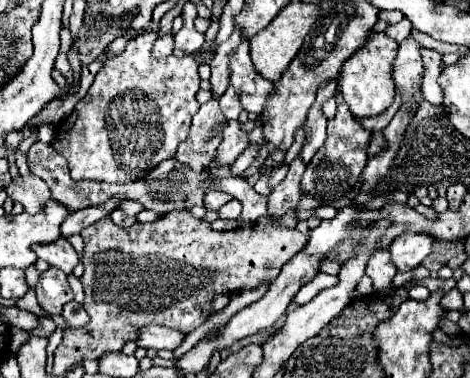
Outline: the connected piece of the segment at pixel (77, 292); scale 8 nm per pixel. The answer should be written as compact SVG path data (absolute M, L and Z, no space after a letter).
M71 273L68 275L68 282L74 294L74 300L77 303L82 303L84 300L84 290L81 280Z

